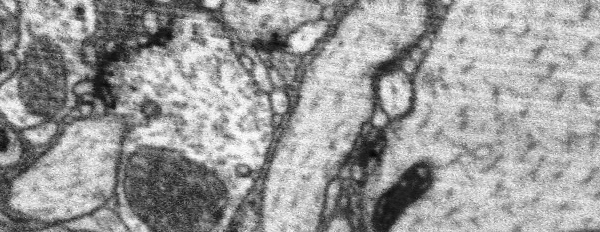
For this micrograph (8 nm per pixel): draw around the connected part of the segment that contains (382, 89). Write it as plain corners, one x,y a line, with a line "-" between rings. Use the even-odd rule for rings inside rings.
393,69
380,75
378,94
379,109
385,112
389,119
399,119
411,111
413,87
411,79
401,69

